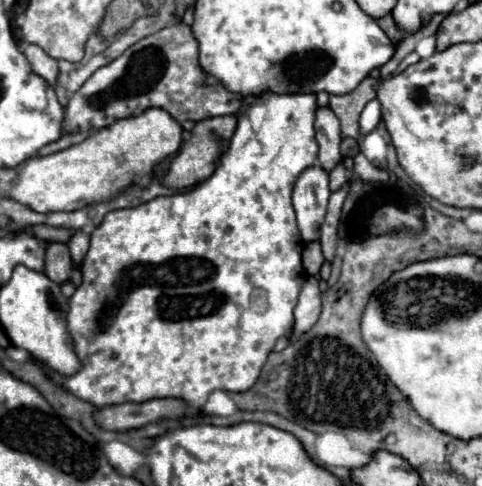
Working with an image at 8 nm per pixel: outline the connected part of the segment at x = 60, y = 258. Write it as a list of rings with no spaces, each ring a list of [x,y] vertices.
[[[48,243],[46,247],[46,259],[44,259],[44,273],[56,281],[68,281],[70,279],[70,271],[72,271],[72,259],[70,259],[70,251],[66,243]]]

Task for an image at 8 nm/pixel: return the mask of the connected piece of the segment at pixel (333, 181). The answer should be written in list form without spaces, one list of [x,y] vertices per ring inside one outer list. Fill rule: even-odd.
[[[340,161],[332,171],[330,171],[330,189],[332,191],[338,191],[344,183],[350,181],[350,171],[346,171],[344,163]]]

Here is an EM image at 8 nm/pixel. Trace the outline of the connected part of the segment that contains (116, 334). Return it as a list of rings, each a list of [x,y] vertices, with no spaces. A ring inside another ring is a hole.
[[[262,93],[260,97],[254,97],[248,105],[248,109],[238,115],[238,127],[234,137],[228,141],[226,151],[214,171],[214,175],[190,191],[176,193],[170,197],[156,197],[140,207],[134,209],[118,209],[110,211],[104,221],[92,231],[90,235],[90,249],[84,255],[80,263],[82,271],[82,285],[76,287],[74,295],[68,299],[68,333],[72,337],[72,347],[82,363],[80,371],[62,377],[50,369],[44,369],[52,383],[64,387],[72,395],[92,403],[94,407],[108,407],[118,405],[126,401],[142,403],[150,399],[164,399],[174,397],[184,401],[192,411],[200,411],[212,391],[248,391],[258,375],[262,365],[266,363],[268,353],[274,349],[276,341],[286,335],[294,323],[294,307],[298,303],[300,287],[306,279],[304,267],[302,267],[302,249],[304,243],[300,239],[300,231],[296,227],[296,215],[292,207],[292,185],[296,183],[296,177],[308,167],[312,167],[318,159],[318,143],[314,137],[314,111],[316,111],[316,93]]]

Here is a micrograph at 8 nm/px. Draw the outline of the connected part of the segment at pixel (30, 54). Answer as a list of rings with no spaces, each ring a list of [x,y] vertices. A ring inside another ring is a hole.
[[[20,41],[20,49],[28,57],[34,73],[38,73],[40,77],[44,77],[50,85],[54,85],[54,81],[56,81],[56,77],[60,73],[56,59],[48,57],[38,45],[28,45],[26,41]]]

